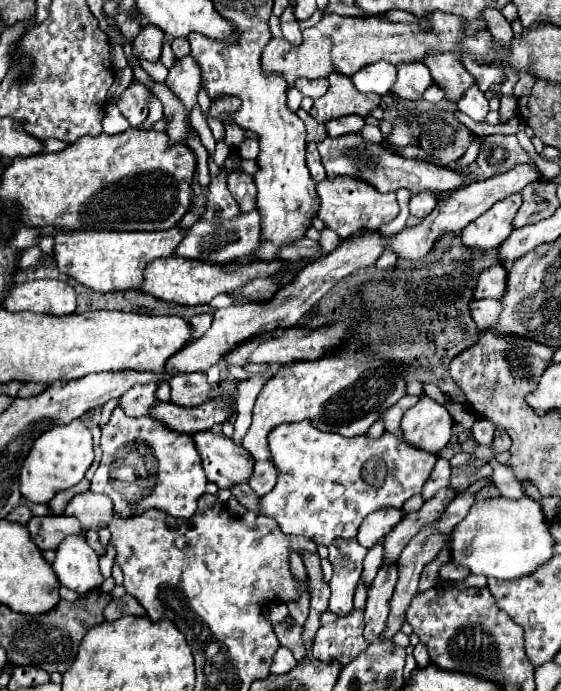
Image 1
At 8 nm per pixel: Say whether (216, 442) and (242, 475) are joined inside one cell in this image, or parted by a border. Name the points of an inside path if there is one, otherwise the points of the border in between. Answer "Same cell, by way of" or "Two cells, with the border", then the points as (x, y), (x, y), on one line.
Same cell, by way of (232, 460)

